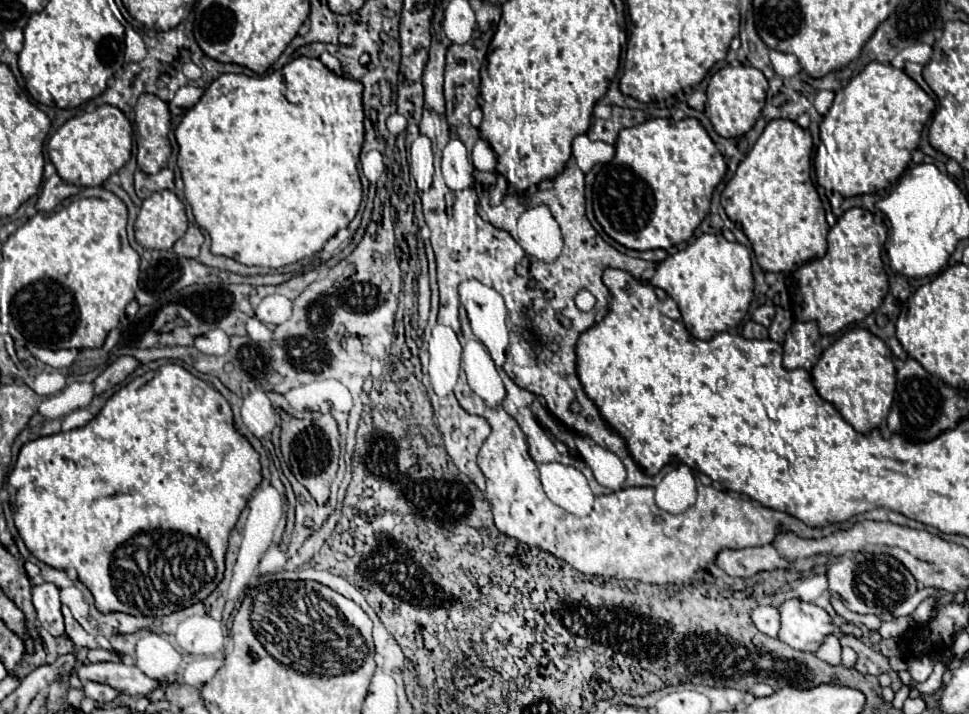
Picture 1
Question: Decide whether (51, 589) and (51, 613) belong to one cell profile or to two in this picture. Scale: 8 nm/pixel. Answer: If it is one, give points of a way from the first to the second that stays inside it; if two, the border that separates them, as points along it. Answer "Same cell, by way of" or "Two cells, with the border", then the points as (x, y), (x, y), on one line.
Same cell, by way of (54, 601)

